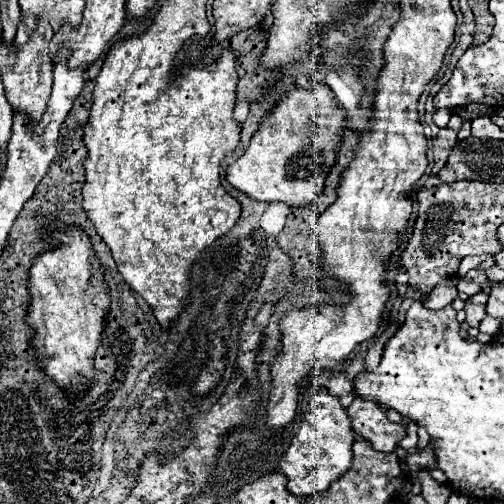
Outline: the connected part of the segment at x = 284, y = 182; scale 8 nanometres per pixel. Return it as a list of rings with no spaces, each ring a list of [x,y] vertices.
[[[326,86],[288,92],[262,120],[244,154],[228,166],[228,184],[258,202],[284,202],[290,208],[312,204],[322,194],[326,174],[336,162],[344,118],[346,112],[334,104],[334,92]]]

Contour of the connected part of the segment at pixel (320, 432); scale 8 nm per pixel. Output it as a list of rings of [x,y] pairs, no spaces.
[[[328,390],[312,395],[304,422],[280,460],[280,468],[288,476],[286,488],[298,498],[328,490],[328,486],[352,466],[354,440],[356,434],[352,430],[350,416],[346,414],[346,408],[340,404],[340,400],[330,396]]]

